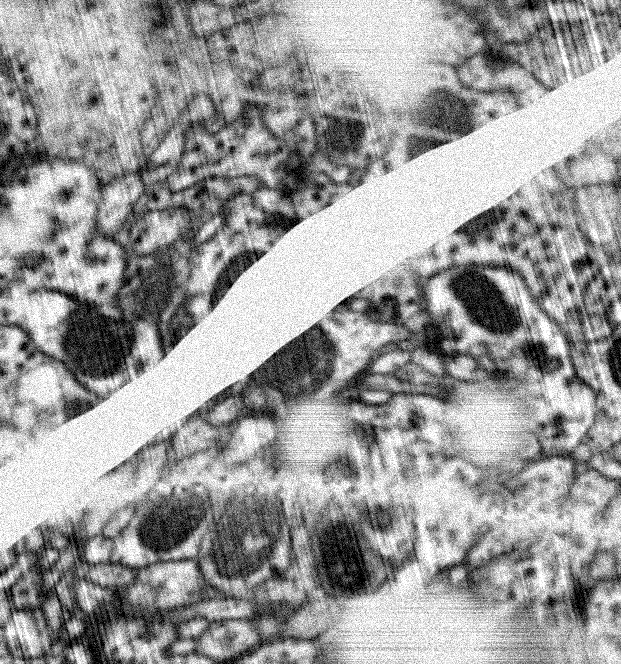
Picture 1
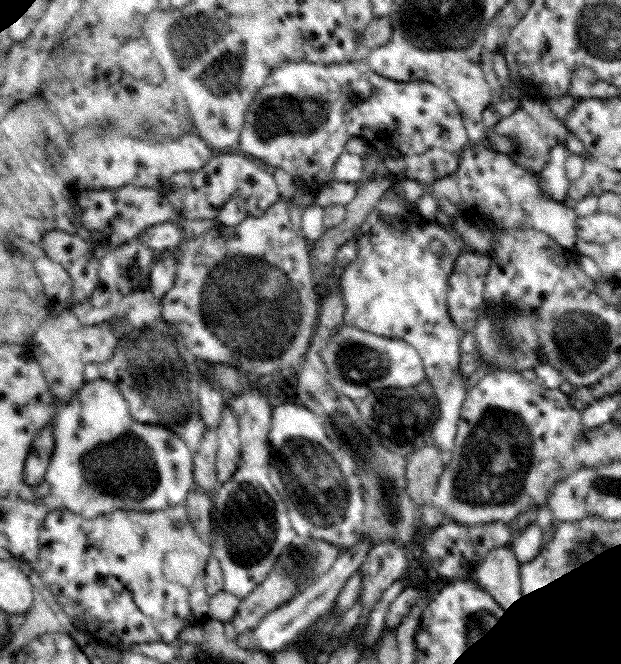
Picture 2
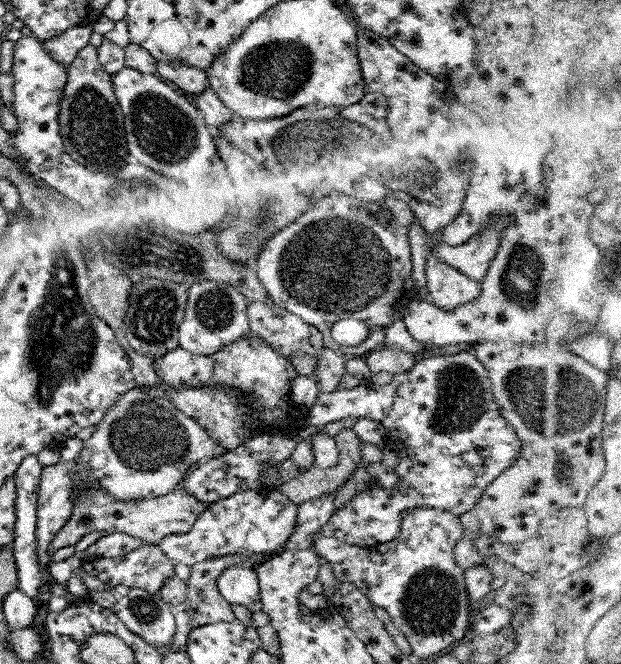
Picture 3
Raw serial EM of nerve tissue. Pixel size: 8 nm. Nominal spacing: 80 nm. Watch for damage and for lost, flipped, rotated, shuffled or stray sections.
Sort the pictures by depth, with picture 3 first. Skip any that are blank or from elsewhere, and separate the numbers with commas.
3, 2, 1

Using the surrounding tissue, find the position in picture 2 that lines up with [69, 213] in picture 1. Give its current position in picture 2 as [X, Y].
[27, 394]

